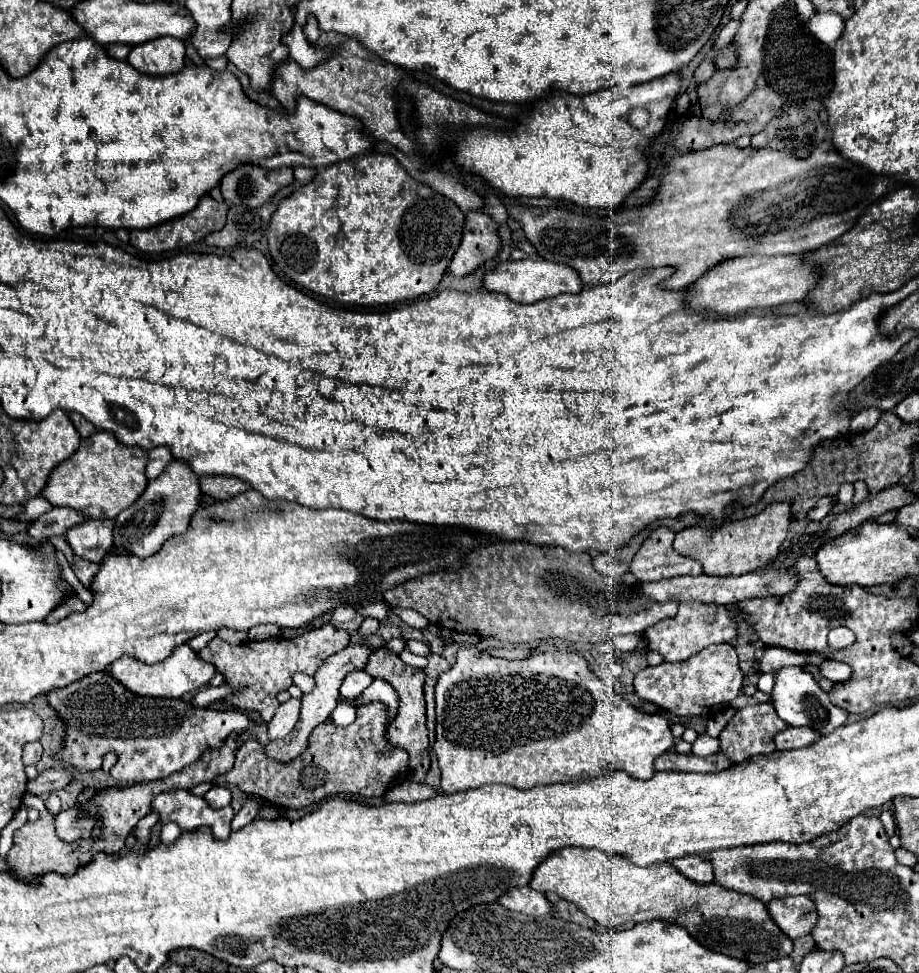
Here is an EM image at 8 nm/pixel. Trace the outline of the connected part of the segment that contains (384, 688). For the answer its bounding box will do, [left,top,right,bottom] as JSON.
[363,679,398,721]

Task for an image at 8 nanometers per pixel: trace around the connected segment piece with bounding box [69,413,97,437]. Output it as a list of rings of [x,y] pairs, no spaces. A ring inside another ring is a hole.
[[[69,413],[69,419],[71,419],[71,423],[75,425],[75,429],[79,431],[79,435],[81,437],[89,437],[89,435],[93,435],[97,429],[95,429],[95,425],[91,425],[83,415],[79,415],[79,413]]]

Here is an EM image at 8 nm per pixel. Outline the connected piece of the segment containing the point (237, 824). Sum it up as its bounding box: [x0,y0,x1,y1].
[231,799,259,831]

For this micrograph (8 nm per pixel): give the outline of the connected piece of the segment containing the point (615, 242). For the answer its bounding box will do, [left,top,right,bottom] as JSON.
[507,141,897,289]

